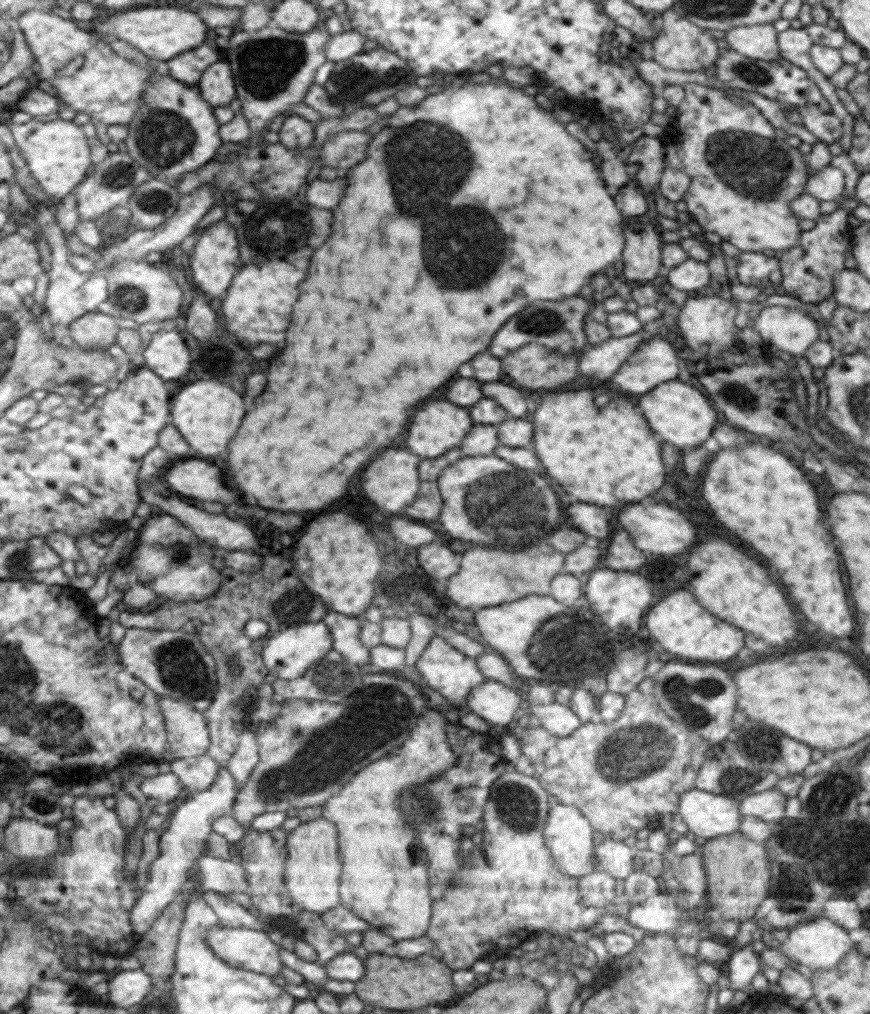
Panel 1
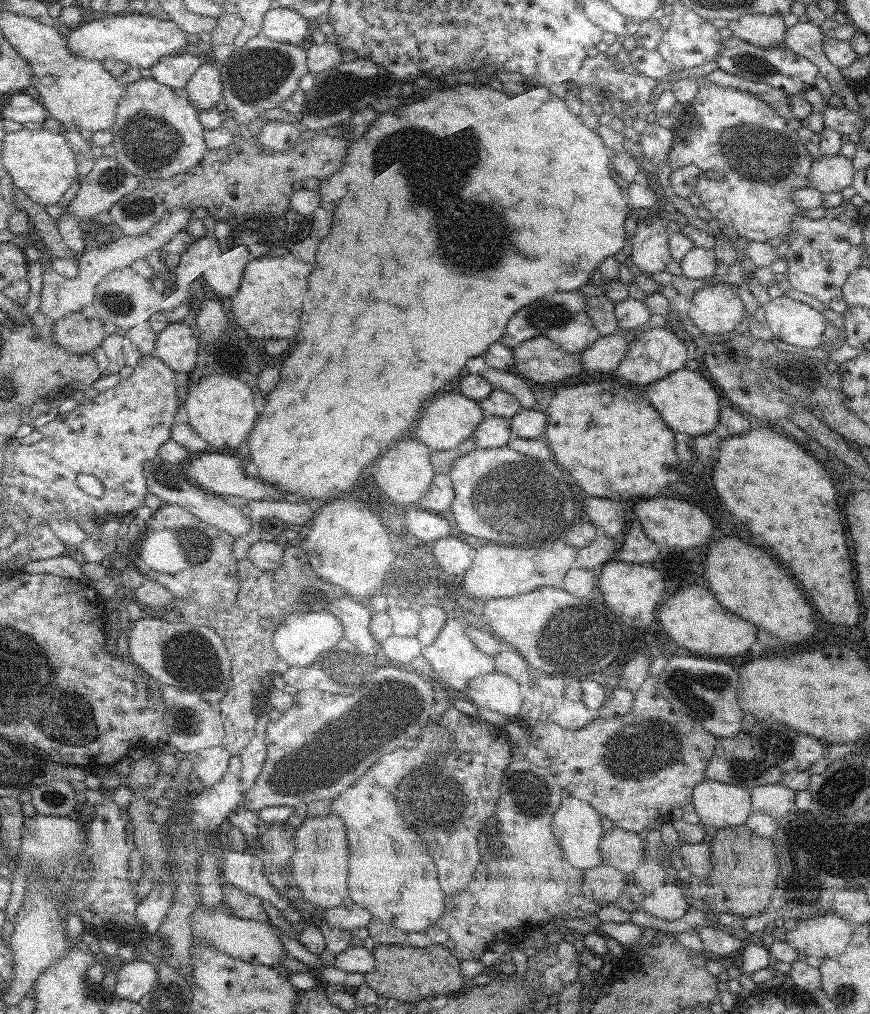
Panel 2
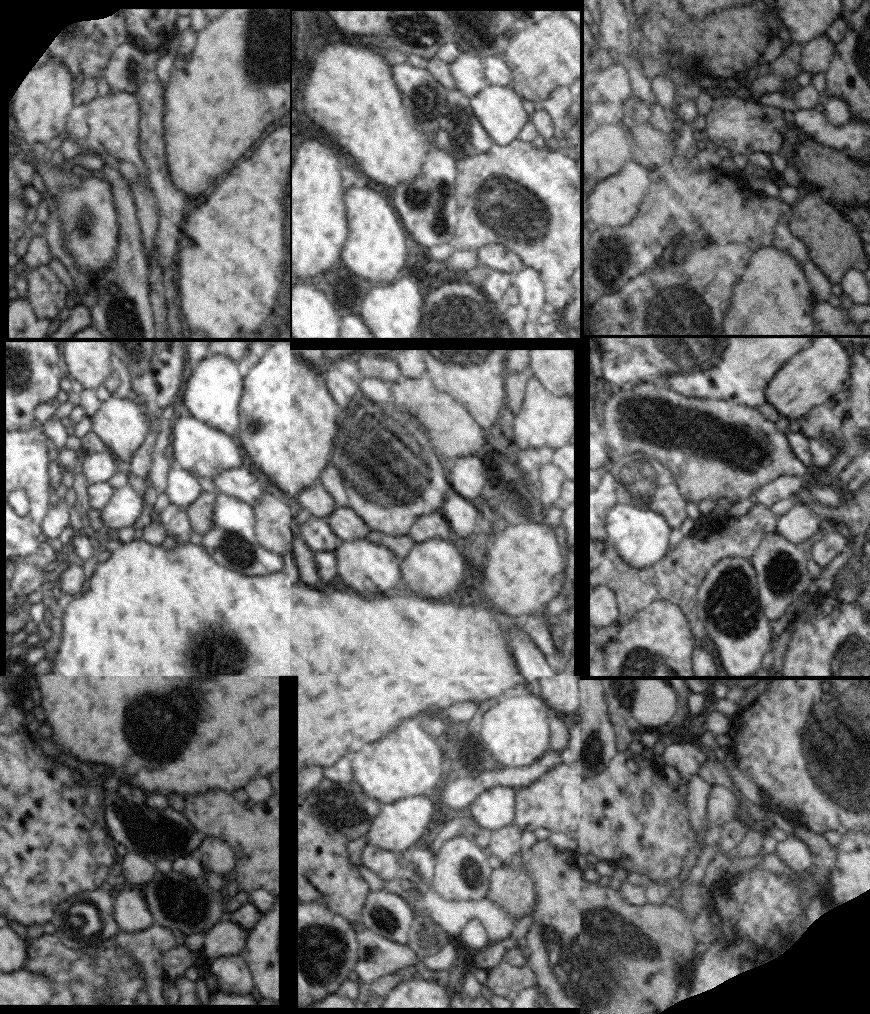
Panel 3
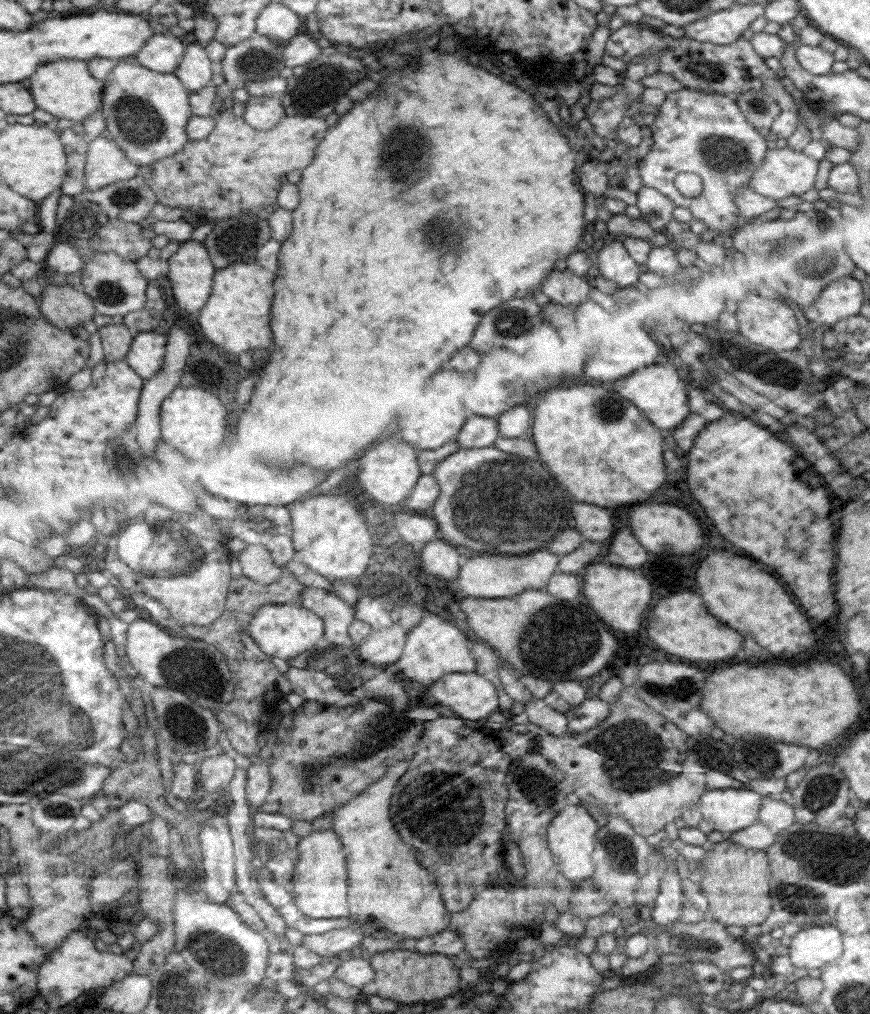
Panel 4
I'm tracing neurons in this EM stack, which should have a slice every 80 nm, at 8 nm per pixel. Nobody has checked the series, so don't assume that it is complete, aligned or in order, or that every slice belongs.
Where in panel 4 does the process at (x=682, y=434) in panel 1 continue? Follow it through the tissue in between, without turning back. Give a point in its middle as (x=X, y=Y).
(x=657, y=390)

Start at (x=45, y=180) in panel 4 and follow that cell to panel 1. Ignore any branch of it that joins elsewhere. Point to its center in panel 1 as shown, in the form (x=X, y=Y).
(x=59, y=155)

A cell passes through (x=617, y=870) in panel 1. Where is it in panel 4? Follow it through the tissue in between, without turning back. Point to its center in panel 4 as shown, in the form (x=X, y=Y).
(x=619, y=859)

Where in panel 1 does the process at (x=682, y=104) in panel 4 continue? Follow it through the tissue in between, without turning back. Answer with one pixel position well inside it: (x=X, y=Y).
(x=742, y=178)

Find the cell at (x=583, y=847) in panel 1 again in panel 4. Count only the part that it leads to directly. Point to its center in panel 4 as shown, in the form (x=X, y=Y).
(x=571, y=838)

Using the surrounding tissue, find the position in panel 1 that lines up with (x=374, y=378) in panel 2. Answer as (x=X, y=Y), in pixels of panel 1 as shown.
(x=362, y=386)

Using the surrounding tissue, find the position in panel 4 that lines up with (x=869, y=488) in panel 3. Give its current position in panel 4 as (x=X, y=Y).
(x=200, y=851)

